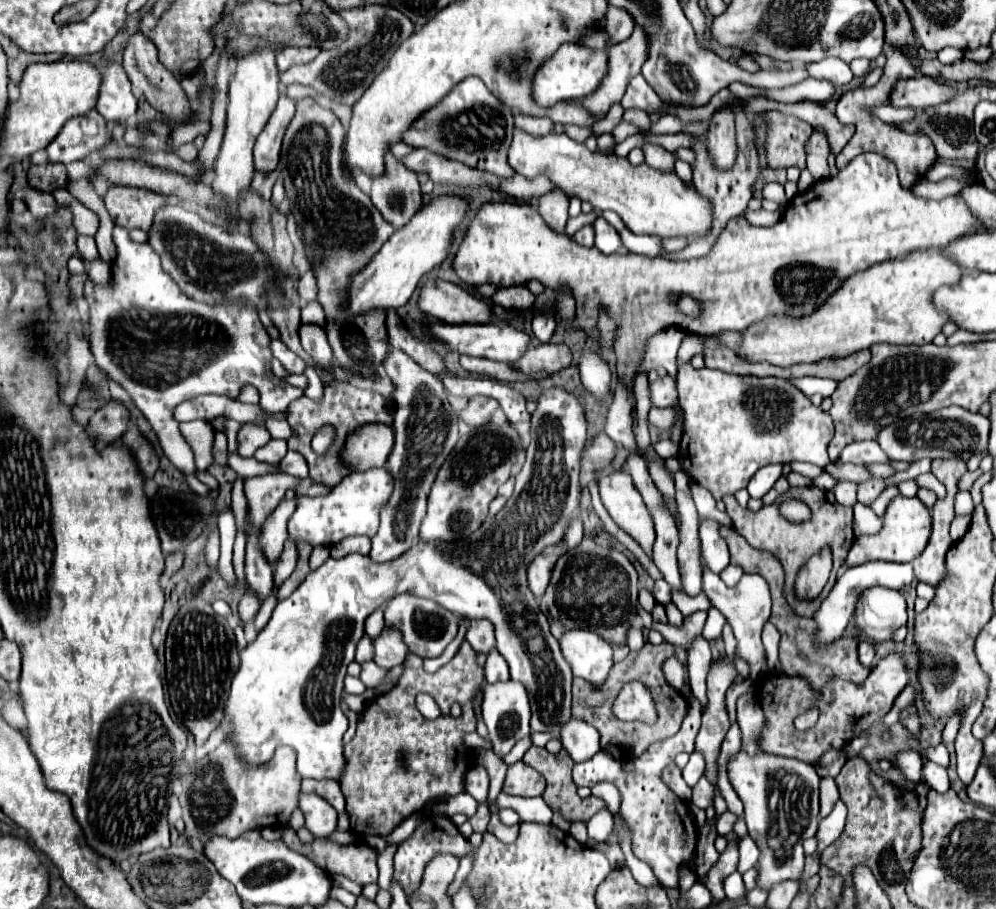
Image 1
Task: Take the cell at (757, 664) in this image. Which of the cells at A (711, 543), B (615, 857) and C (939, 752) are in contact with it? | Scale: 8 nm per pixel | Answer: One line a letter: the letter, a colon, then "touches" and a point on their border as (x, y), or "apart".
A: touches (710, 569)
B: apart
C: apart

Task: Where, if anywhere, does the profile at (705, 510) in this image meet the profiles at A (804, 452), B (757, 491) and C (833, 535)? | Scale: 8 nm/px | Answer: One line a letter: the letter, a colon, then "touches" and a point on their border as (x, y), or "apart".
A: touches (704, 488)
B: apart
C: touches (729, 517)

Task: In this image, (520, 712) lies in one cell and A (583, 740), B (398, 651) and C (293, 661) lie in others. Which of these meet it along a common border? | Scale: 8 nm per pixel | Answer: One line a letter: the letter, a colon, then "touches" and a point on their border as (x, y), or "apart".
A: apart
B: apart
C: touches (528, 700)

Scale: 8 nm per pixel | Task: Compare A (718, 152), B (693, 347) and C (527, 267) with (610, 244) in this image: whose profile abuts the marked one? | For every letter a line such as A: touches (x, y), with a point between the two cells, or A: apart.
A: apart
B: apart
C: touches (606, 253)

